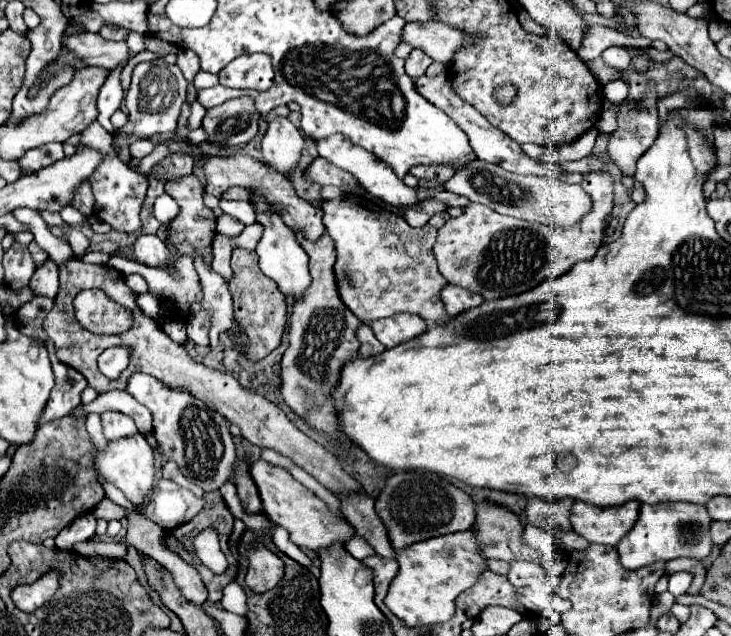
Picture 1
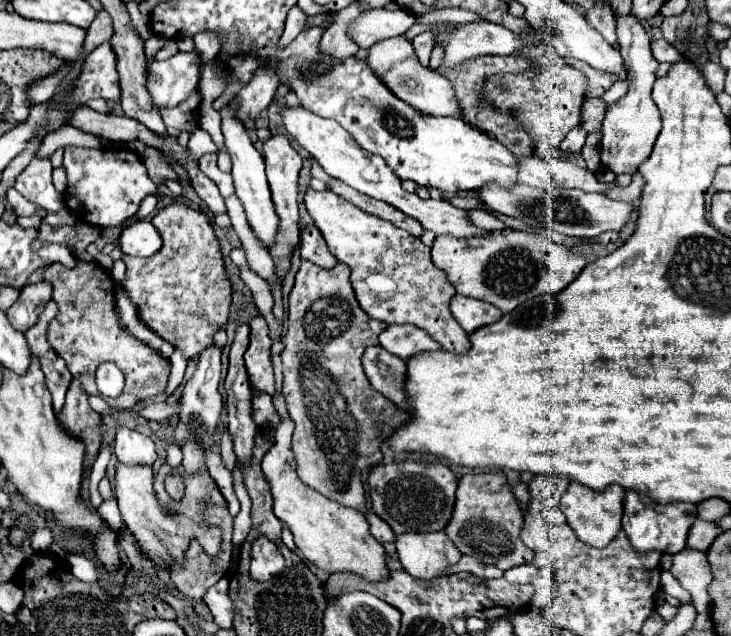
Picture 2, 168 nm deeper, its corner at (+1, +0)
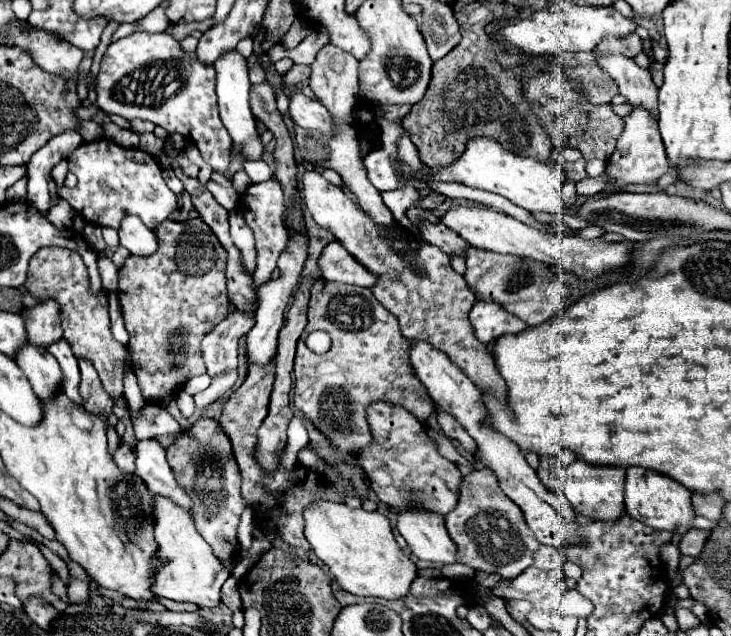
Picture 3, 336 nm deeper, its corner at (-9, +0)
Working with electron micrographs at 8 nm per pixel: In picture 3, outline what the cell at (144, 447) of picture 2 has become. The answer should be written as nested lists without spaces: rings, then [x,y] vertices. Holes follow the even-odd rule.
[[[144,439],[136,441],[136,475],[146,483],[146,487],[152,493],[162,493],[180,507],[186,507],[190,511],[190,497],[178,487],[168,463],[166,463],[166,451],[160,445],[158,439]]]

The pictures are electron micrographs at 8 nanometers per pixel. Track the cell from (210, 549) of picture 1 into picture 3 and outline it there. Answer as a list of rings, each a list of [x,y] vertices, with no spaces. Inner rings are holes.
[[[152,495],[154,499],[154,539],[158,549],[154,561],[160,565],[152,571],[154,595],[168,597],[174,601],[190,601],[198,607],[214,609],[220,605],[220,587],[230,577],[222,563],[212,555],[212,547],[202,539],[194,527],[192,515],[178,503],[164,495]]]

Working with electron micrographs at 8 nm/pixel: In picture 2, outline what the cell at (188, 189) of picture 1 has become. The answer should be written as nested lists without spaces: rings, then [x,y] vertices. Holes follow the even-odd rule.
[[[172,203],[152,217],[152,225],[162,237],[162,247],[148,259],[122,257],[126,263],[122,289],[130,297],[140,319],[174,349],[180,349],[184,359],[190,361],[204,347],[214,343],[216,329],[226,327],[232,285],[226,277],[214,227],[202,211]]]

